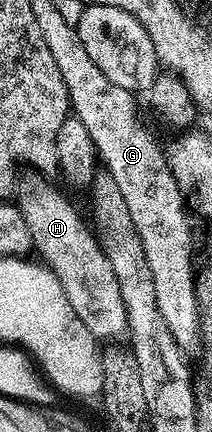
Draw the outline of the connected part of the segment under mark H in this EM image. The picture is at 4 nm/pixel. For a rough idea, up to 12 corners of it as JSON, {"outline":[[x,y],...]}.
{"outline":[[46,178],[19,182],[39,260],[100,339],[118,279],[89,222]]}

